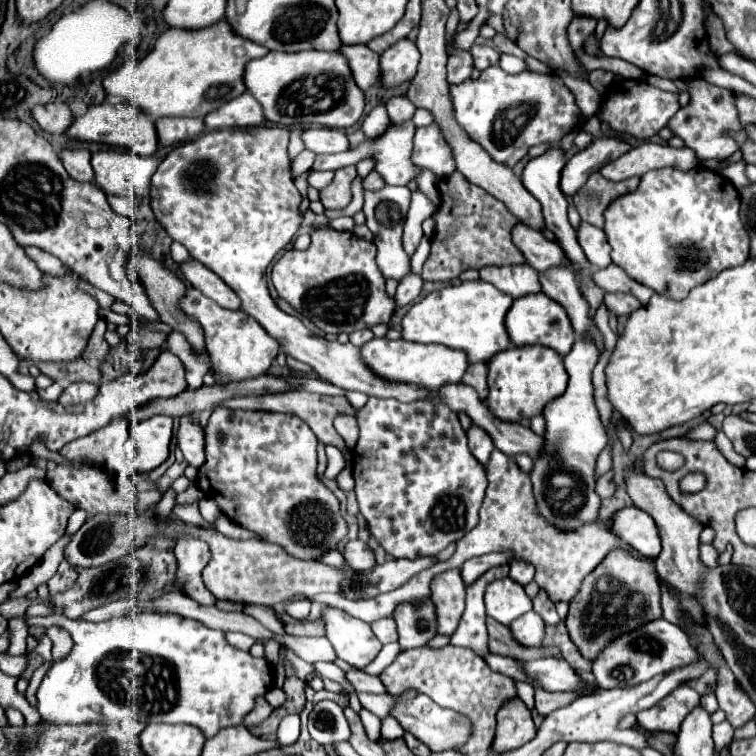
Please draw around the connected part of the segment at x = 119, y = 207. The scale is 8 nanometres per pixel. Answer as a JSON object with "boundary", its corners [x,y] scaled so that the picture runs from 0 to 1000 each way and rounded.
{"boundary":[[[143,259],[143,270],[148,272],[148,278],[151,278],[151,280],[164,283],[164,286],[169,286],[169,283],[172,283],[172,278],[175,278],[175,267],[172,267],[172,265],[167,265],[167,262]]]}

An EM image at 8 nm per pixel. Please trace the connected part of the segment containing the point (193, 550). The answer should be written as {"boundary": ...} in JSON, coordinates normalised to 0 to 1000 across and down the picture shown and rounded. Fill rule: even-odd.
{"boundary":[[[243,706],[243,712],[233,712],[230,733],[235,738],[233,767],[241,770],[243,786],[265,799],[283,799],[286,791],[280,791],[267,770],[267,754],[275,738],[280,738],[275,733],[275,720],[265,717],[265,712],[249,712],[249,706]]]}

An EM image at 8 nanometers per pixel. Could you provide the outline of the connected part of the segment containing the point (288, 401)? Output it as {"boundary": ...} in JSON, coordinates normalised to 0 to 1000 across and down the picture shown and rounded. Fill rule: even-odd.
{"boundary":[[[386,516],[386,519],[370,519],[370,521],[347,521],[347,524],[320,524],[320,526],[304,526],[302,532],[291,532],[288,537],[304,540],[304,542],[349,542],[349,545],[376,545],[376,548],[389,548],[394,553],[399,553],[413,571],[418,574],[418,579],[429,587],[439,587],[450,595],[458,593],[455,582],[450,579],[450,574],[442,569],[439,556],[444,548],[458,545],[458,548],[468,548],[468,540],[463,537],[463,532],[458,526],[434,526],[434,524],[423,524],[423,521],[413,521],[405,516]]]}

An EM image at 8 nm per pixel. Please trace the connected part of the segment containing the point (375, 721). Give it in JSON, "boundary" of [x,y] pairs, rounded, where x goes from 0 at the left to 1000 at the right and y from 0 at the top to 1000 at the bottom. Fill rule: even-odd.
{"boundary":[[[483,937],[478,938],[476,950],[487,976],[497,981],[503,975],[504,951]]]}

